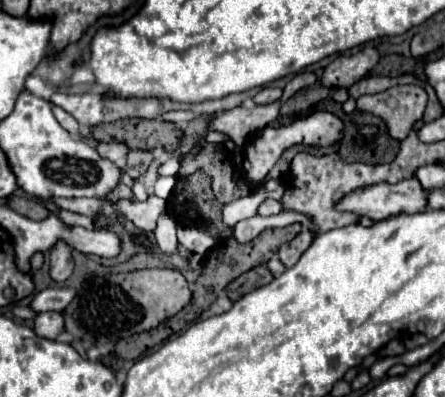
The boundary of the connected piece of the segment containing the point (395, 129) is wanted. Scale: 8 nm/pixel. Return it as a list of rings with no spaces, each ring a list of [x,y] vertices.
[[[385,92],[357,98],[357,108],[381,116],[387,122],[389,134],[397,140],[405,138],[415,122],[423,118],[425,104],[427,96],[385,96]]]

